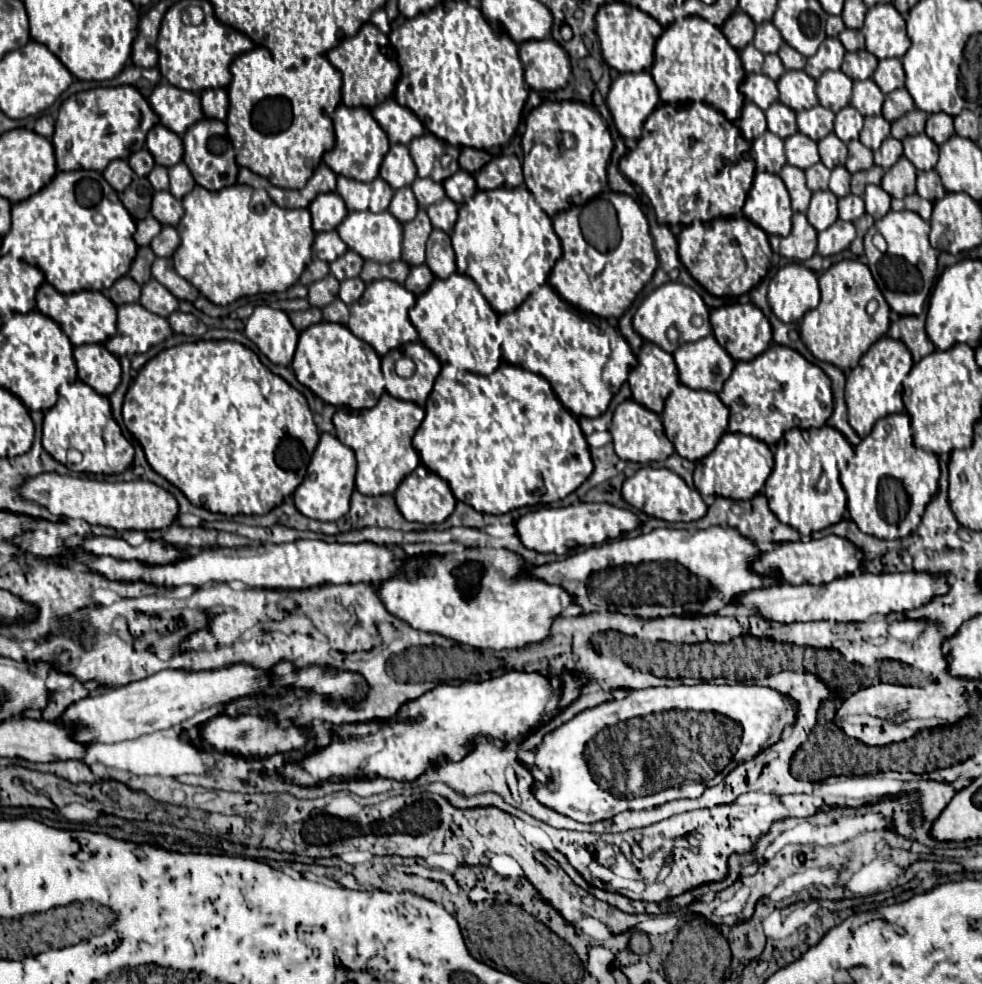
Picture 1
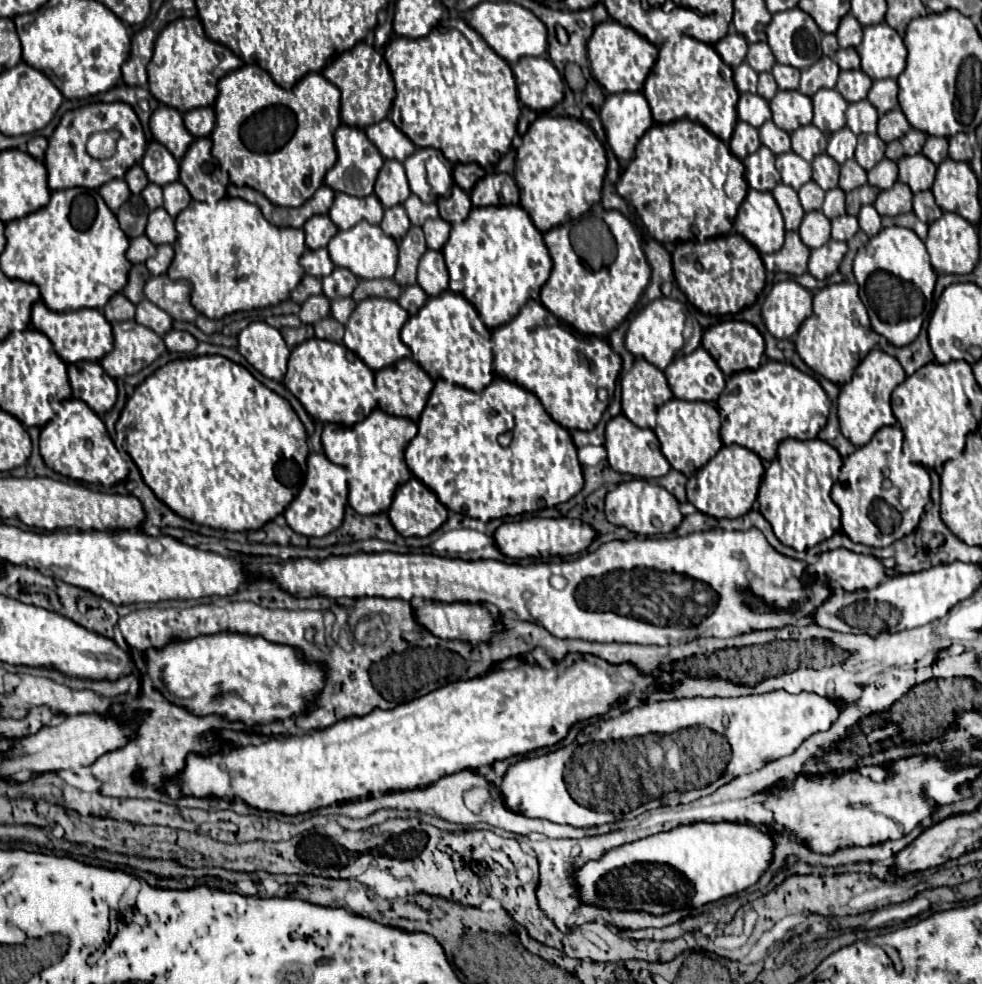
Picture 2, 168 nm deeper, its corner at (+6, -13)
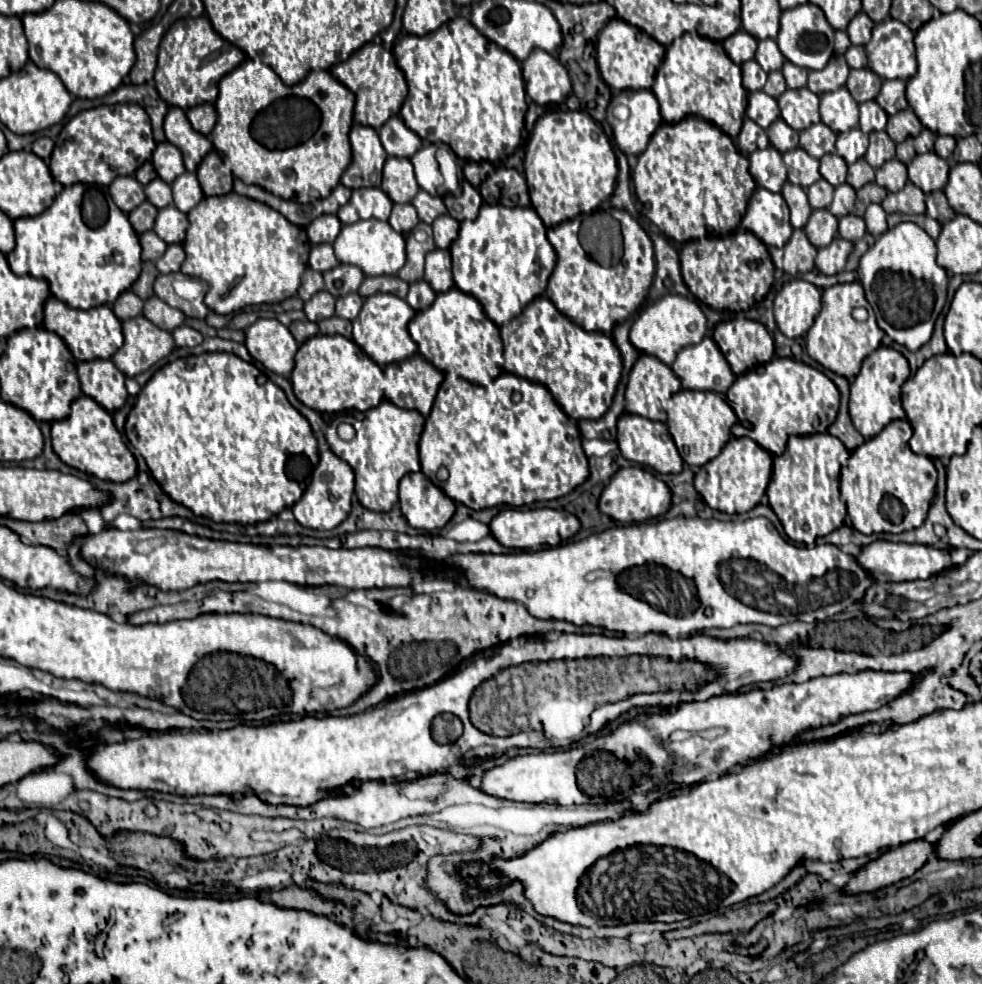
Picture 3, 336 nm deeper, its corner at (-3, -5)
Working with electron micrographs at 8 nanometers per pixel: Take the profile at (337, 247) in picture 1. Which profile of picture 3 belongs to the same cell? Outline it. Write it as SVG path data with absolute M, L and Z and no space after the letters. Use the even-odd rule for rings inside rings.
M318 244L310 250L310 268L316 272L326 272L332 270L334 266L338 266L338 260L334 256L332 244Z

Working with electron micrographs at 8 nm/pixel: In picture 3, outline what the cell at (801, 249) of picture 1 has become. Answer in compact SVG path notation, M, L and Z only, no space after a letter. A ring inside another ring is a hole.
M794 230L792 238L784 246L784 272L790 276L810 272L814 268L816 248L806 238L804 230Z

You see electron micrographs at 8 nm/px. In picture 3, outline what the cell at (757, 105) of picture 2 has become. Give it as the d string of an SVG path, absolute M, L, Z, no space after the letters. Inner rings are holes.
M752 92L748 98L746 114L762 128L768 128L774 120L780 118L780 108L778 108L776 98L768 96L766 92Z

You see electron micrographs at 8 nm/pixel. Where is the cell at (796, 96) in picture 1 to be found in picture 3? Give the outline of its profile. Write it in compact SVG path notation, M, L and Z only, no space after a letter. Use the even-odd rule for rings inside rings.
M808 88L786 90L778 98L782 120L796 132L820 122L818 104L820 104L818 96L814 92L810 92Z

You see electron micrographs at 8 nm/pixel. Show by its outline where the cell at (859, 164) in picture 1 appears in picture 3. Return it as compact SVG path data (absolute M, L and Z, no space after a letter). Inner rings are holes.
M856 160L856 164L848 166L848 180L846 180L854 190L862 188L868 182L874 182L874 168L864 160Z

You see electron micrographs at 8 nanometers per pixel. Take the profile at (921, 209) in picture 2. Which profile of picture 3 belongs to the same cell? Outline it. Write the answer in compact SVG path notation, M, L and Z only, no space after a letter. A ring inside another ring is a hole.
M932 192L926 196L926 214L944 224L946 220L952 220L956 214L950 208L944 192Z

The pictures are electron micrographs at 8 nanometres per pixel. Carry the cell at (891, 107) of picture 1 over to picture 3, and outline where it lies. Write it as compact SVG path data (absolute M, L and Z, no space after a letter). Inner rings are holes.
M910 108L888 118L886 132L894 142L904 142L908 136L918 136L920 130L922 130L922 124Z

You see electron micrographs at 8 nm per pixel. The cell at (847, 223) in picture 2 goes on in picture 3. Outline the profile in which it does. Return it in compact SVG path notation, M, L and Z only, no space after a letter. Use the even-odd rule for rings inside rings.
M848 214L848 216L842 216L842 218L840 218L840 236L842 236L844 240L858 242L864 234L866 234L864 218L854 216L854 214Z

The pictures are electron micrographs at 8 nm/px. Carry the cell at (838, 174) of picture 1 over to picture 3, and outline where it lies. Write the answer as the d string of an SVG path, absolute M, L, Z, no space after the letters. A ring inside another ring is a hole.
M842 184L842 186L836 186L836 192L834 192L834 200L830 204L830 212L836 216L836 218L842 218L846 214L850 214L854 210L854 200L856 200L856 192L852 186L848 184Z

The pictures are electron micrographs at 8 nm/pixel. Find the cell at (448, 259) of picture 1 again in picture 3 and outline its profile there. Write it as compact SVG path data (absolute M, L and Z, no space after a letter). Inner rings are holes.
M432 250L426 256L426 274L424 280L430 284L430 288L434 292L448 292L448 288L454 286L454 278L452 278L452 260L450 260L450 252L448 250Z

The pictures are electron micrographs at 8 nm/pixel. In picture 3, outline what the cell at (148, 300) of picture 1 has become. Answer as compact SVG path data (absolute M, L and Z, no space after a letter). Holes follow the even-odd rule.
M152 296L152 298L146 300L146 304L144 304L144 316L146 316L152 324L156 324L158 328L162 328L162 330L166 330L166 332L172 332L174 328L182 326L184 320L186 320L184 312L180 312L180 310L176 310L176 308L172 308L172 306L168 306L168 304L166 304L164 300L160 300L158 296Z

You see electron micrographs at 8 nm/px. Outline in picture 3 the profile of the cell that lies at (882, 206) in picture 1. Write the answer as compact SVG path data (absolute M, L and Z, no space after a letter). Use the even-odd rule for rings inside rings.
M870 204L866 208L866 214L864 214L864 220L866 220L866 232L872 234L874 238L878 238L880 234L884 234L888 228L886 228L886 212L880 204Z

